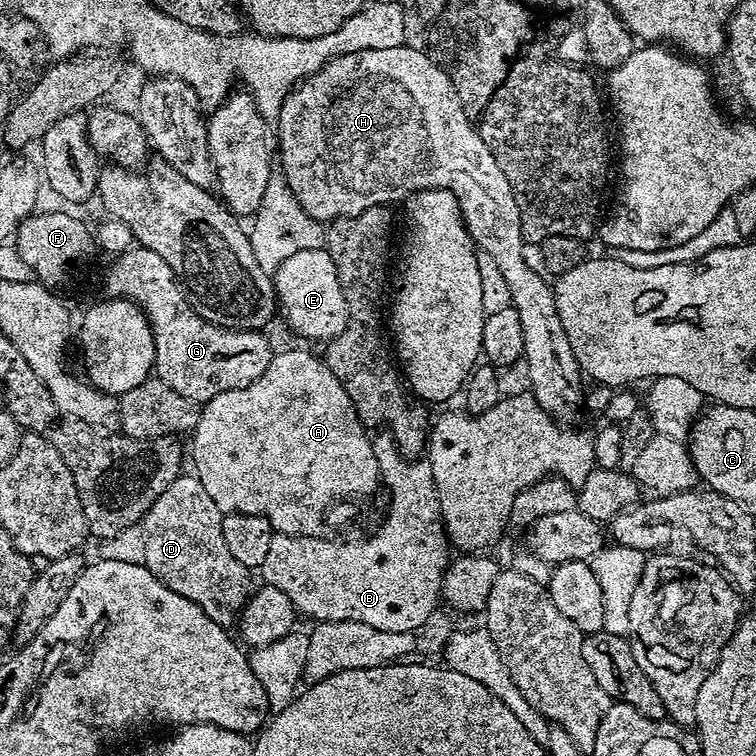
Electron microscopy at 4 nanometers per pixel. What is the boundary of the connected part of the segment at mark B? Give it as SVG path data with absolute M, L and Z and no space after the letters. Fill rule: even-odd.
M377 435L374 443L386 489L386 517L378 534L367 542L335 548L275 533L270 538L262 580L288 595L296 612L305 612L312 622L349 620L366 622L378 630L415 633L431 618L436 603L441 603L450 545L444 534L432 465L427 459L405 456L391 435Z

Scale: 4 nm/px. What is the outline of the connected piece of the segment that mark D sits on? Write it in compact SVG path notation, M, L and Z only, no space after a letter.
M182 474L150 506L144 515L142 527L146 538L144 567L161 580L170 590L190 598L214 622L225 626L237 623L250 597L252 580L250 570L230 554L226 538L222 538L225 513L206 494L206 486L195 474Z

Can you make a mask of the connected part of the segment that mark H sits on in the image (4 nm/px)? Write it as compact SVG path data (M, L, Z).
M411 46L391 48L390 50L358 50L350 54L342 54L338 58L331 60L326 66L322 66L322 70L318 70L313 76L308 76L305 80L301 80L288 93L288 97L284 100L284 106L278 117L278 123L280 123L280 132L278 128L278 154L279 157L280 154L282 156L282 164L284 166L284 172L282 172L283 179L288 181L288 185L292 192L295 193L301 206L316 220L331 222L333 220L341 220L344 216L362 214L362 210L370 210L370 206L378 206L379 204L392 206L395 205L395 200L401 199L400 201L403 201L415 193L426 191L427 188L445 188L455 194L456 200L460 204L460 213L464 216L464 222L468 225L468 232L472 235L472 240L476 243L477 249L485 257L487 257L486 255L492 256L493 262L496 263L493 264L495 271L500 272L502 278L506 278L506 286L510 286L512 307L516 309L518 318L522 322L522 342L524 343L522 364L528 367L528 380L532 383L530 394L535 397L540 408L546 410L553 420L557 422L572 422L572 419L579 414L580 403L584 400L583 382L585 383L585 381L582 379L580 364L574 358L574 350L570 346L570 338L566 338L566 330L562 326L562 318L558 314L553 285L539 271L536 273L528 265L528 260L524 257L526 241L522 234L520 207L516 201L514 190L510 186L506 174L502 174L502 166L498 166L494 154L482 142L479 127L466 114L466 110L456 93L456 88L452 85L452 80L444 72L444 69L440 67L439 63L433 57L431 60L426 53L419 52L418 49L411 48Z

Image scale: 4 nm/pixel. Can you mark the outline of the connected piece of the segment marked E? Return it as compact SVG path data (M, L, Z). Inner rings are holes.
M327 247L300 250L274 270L279 315L300 336L308 340L333 340L348 325L348 299L342 290L334 258Z

